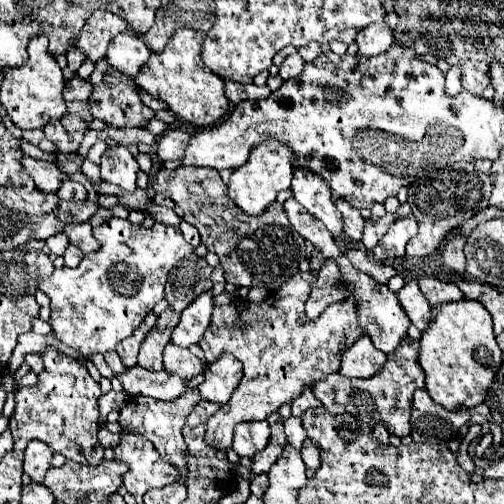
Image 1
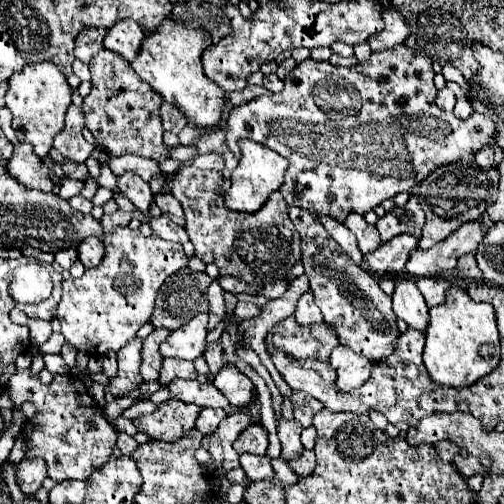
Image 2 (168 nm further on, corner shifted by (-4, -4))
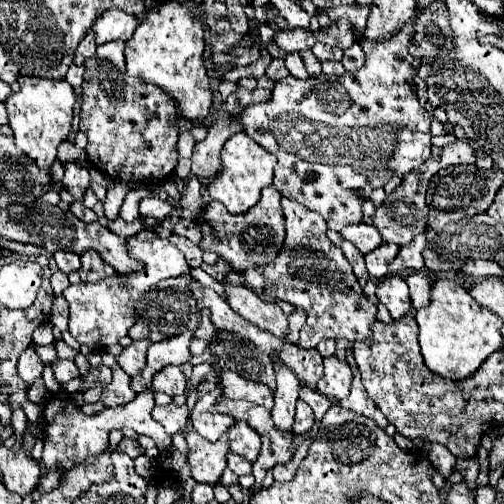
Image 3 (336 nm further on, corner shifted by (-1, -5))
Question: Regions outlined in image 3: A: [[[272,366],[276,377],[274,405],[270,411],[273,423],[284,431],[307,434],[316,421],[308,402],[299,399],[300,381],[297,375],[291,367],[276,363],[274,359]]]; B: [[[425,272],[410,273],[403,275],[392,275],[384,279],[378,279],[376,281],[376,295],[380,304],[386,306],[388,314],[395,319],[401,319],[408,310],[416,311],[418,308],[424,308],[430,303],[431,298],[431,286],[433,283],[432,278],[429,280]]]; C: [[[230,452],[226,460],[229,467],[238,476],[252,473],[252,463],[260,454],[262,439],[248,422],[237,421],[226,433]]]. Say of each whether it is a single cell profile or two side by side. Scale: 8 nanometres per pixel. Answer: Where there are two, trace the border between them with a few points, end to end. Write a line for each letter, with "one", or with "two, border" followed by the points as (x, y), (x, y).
A: two, border (298, 398), (295, 405), (292, 430)
B: two, border (404, 276), (403, 278), (409, 291), (410, 305), (413, 309)
C: two, border (230, 451), (243, 455), (251, 463)

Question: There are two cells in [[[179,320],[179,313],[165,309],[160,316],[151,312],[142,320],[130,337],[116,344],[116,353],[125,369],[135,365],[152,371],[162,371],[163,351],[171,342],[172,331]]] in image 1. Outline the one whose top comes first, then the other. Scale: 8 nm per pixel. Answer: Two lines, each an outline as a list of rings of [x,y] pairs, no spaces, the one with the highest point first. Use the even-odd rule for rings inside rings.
[[[165,309],[160,316],[157,316],[156,324],[148,331],[145,339],[142,340],[137,357],[137,365],[152,371],[162,371],[163,351],[171,342],[172,331],[179,320],[179,313],[172,309]]]
[[[151,312],[142,320],[140,326],[136,328],[136,331],[134,331],[130,337],[127,337],[126,340],[122,340],[116,344],[116,353],[119,355],[120,359],[122,359],[121,361],[124,363],[125,369],[137,365],[137,357],[142,340],[145,339],[148,331],[154,327],[156,321],[157,316],[154,315],[154,312]]]

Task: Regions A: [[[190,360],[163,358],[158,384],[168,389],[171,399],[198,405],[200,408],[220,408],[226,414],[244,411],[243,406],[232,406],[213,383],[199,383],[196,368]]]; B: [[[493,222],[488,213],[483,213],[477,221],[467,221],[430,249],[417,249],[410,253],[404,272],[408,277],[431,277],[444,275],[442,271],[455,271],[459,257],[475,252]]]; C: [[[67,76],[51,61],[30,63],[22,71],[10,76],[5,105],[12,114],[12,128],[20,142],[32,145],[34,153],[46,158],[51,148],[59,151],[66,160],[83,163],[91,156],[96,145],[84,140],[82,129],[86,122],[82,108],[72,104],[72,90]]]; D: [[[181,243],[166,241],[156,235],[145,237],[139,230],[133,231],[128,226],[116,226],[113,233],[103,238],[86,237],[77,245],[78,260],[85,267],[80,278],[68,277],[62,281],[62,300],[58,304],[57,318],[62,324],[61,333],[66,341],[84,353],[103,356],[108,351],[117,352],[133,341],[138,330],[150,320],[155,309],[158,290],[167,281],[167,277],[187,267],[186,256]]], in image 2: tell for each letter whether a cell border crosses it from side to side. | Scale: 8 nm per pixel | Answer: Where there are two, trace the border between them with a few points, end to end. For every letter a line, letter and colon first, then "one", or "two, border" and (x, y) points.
A: two, border (196, 379), (174, 377), (163, 386)
B: one
C: two, border (71, 103), (64, 115), (63, 129), (52, 140), (53, 147)
D: two, border (102, 239), (104, 245), (103, 256), (97, 264), (85, 268)

